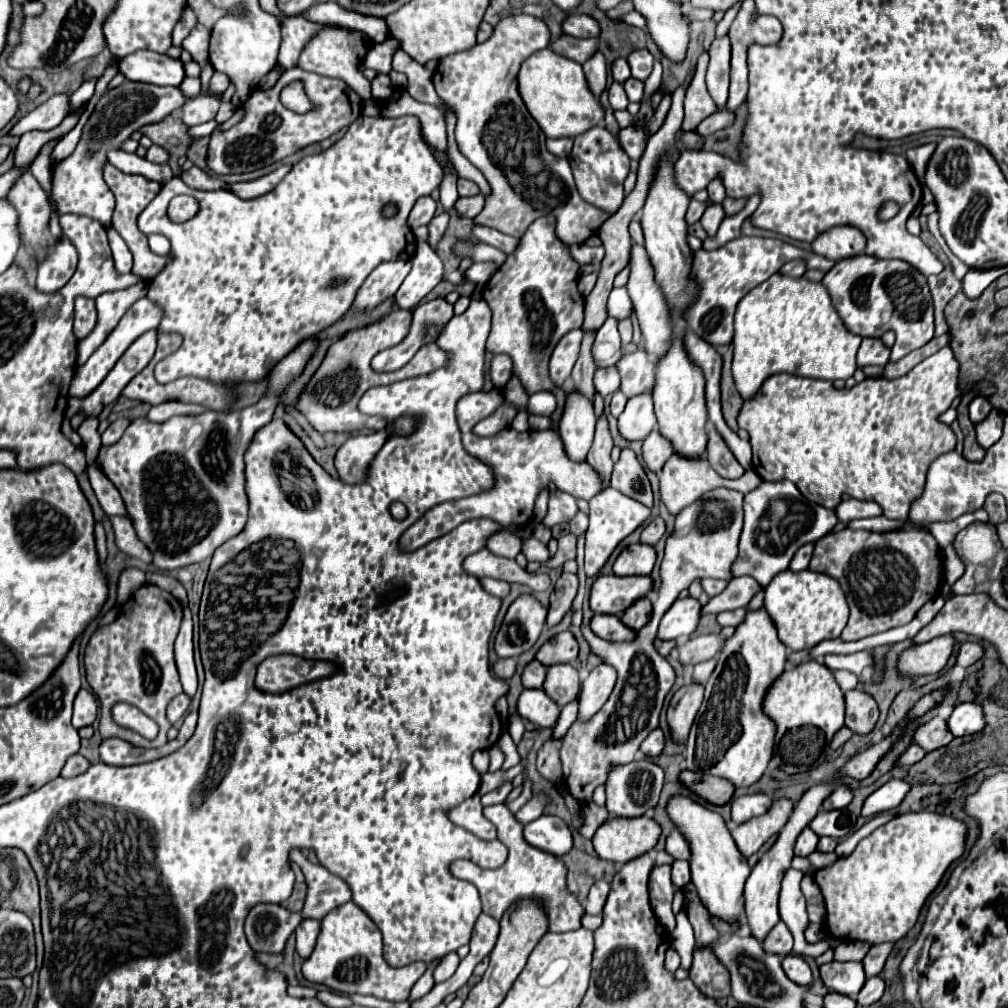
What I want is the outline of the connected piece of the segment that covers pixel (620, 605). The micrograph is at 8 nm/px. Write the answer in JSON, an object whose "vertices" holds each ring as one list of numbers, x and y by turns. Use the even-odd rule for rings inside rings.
{"vertices":[[600,575,590,593,590,607,596,613,622,615,630,603,646,597,652,591,652,577,616,577,616,575]]}

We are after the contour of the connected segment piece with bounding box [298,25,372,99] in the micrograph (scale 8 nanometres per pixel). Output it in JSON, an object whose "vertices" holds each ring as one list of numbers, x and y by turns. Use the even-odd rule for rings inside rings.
{"vertices":[[324,25,304,47,304,51,300,53,298,59,298,67,306,69,306,71,314,71,318,75,324,77,336,77,348,83,348,87,352,87,362,99,370,99,370,81,362,75,360,65,366,57,366,53,370,51,372,41,368,35,360,33,360,31,350,31,338,25]]}

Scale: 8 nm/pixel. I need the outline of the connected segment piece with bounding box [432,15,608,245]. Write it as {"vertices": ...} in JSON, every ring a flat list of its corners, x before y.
{"vertices":[[516,15,516,17,506,17,502,19,496,27,494,33,488,41,478,43,476,47,468,51,460,51,456,55,446,55,440,59,438,69,434,71,434,87,436,93,454,109,458,123,456,123,456,141,460,153,482,171,486,177,492,195,486,199,486,207,482,215,474,219,474,223,498,229,506,235,520,237,526,227,540,217,540,211,550,211,556,217,556,235,560,241,566,245,574,243,584,243,592,233,598,231,598,227,608,219,608,213,596,209,594,205,586,203,580,199,574,187,574,177,572,169,566,159,558,159,548,153,546,149,546,135,530,117,526,111,526,105,522,103,520,91,518,91,518,71,520,65,536,51,546,49,550,45,550,29,548,25,532,15]]}

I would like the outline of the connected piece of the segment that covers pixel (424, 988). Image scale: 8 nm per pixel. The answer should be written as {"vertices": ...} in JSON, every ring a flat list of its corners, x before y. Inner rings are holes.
{"vertices":[[437,958,432,961,422,977,420,977,420,979,415,983,410,991,410,995,408,998,410,1002,423,997,424,995,426,995,426,993,430,991,430,989,432,989,435,984,433,979,433,972,436,966,440,963,440,960,440,958]]}

